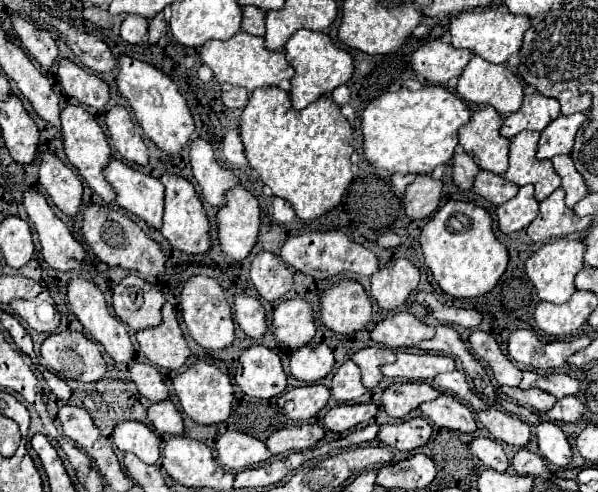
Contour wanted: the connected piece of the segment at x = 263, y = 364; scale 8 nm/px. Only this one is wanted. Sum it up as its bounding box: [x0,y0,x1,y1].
[236,345,286,399]

